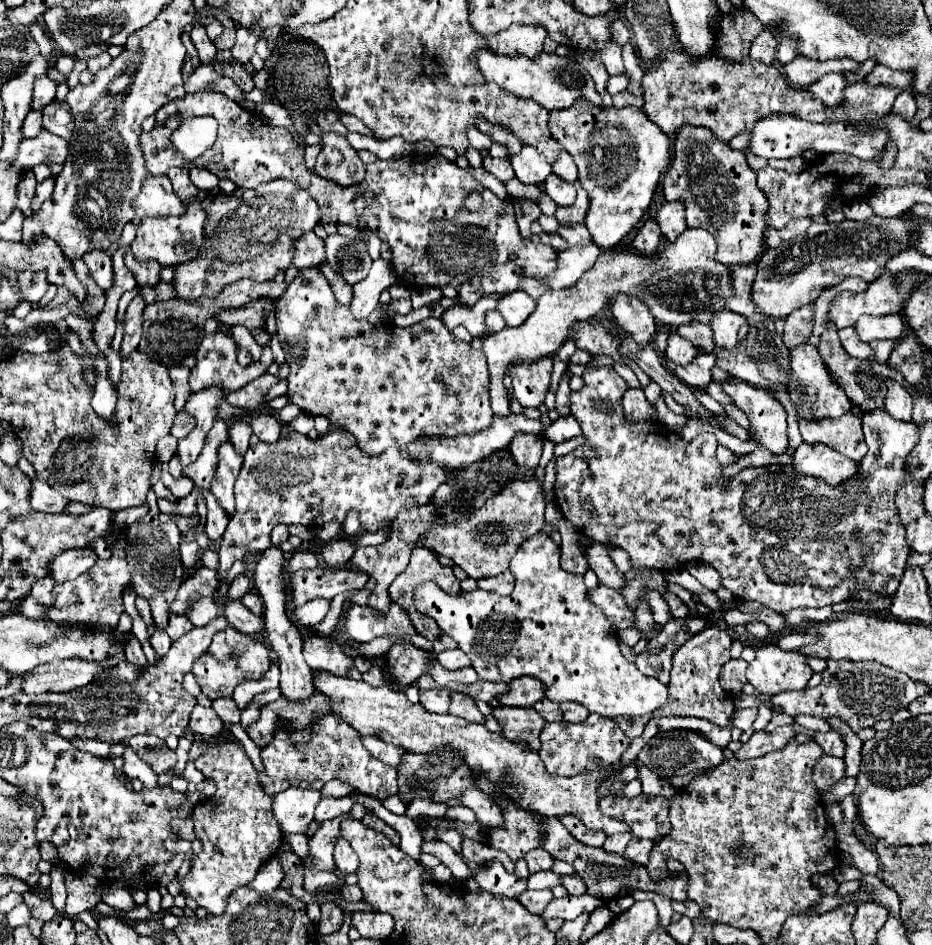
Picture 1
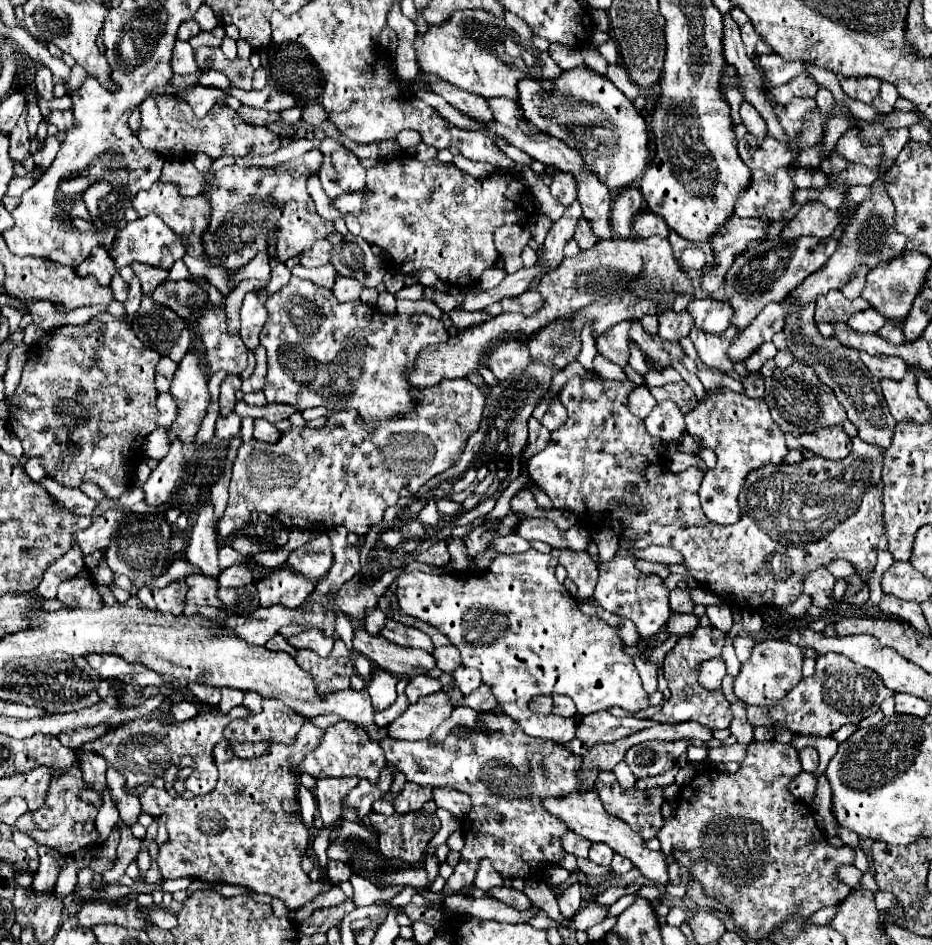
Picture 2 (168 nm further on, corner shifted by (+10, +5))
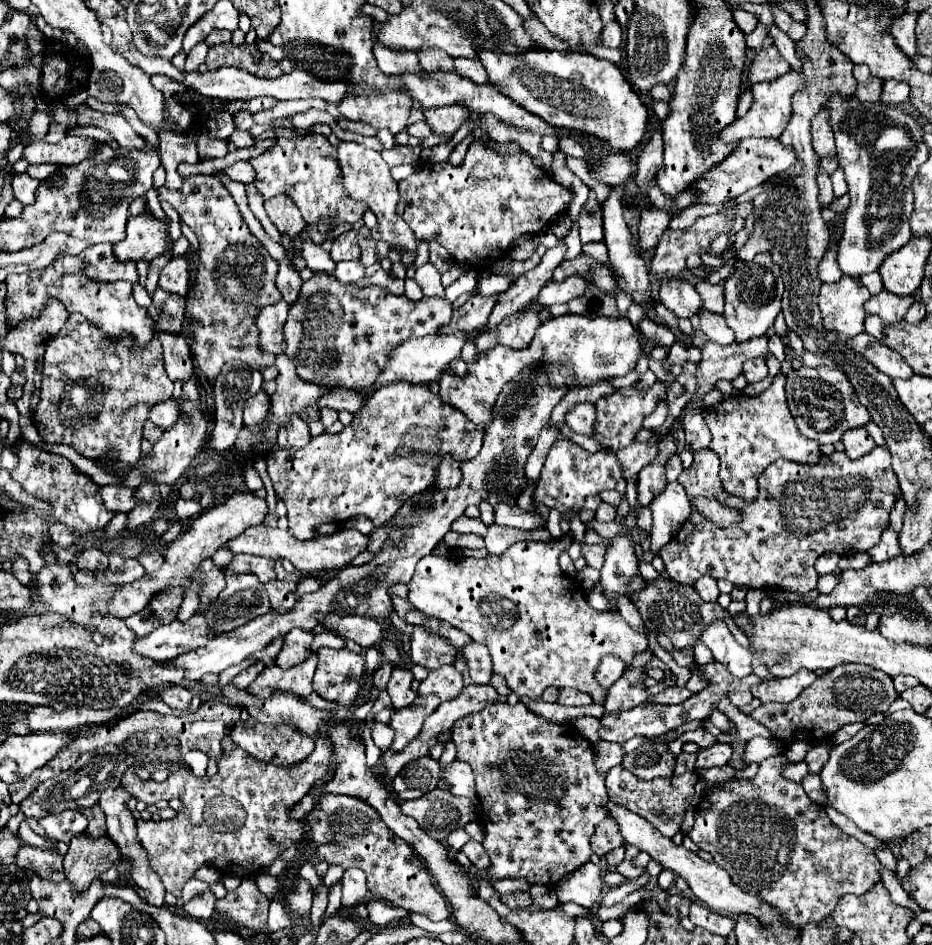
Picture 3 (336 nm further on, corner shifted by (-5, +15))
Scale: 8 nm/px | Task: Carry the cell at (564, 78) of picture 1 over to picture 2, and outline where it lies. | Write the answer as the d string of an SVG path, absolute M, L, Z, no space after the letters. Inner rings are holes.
M454 11L452 19L438 27L428 27L424 35L416 35L414 51L420 73L436 73L444 81L482 97L510 99L516 99L516 83L520 79L556 79L562 73L548 51L538 51L536 47L526 45L526 39L510 29L500 29L500 25L506 25L504 19L488 15L488 11Z

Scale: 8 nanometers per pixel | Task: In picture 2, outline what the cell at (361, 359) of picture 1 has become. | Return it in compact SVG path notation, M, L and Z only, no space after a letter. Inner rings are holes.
M292 277L290 283L280 289L278 293L270 295L270 299L266 301L266 309L268 309L268 321L264 325L264 329L260 331L260 345L266 349L266 355L268 355L268 375L266 375L266 385L264 385L264 395L268 399L268 403L288 403L288 405L294 405L298 407L300 411L308 409L308 407L326 407L330 411L348 411L348 409L356 409L360 413L360 417L364 419L374 419L374 421L384 421L384 419L392 419L396 415L404 415L408 413L414 405L416 405L416 399L412 399L410 391L414 389L412 385L408 385L406 377L404 377L404 371L408 367L412 367L416 355L420 353L420 349L424 347L432 347L432 345L440 345L440 343L446 343L448 341L448 331L446 327L442 325L440 319L434 319L432 315L428 313L420 313L420 315L384 315L382 311L378 311L378 307L372 307L372 305L366 305L362 303L360 299L352 301L352 303L340 303L332 293L330 289L324 289L324 287L318 287L314 285L312 281L308 279L298 279L298 277Z

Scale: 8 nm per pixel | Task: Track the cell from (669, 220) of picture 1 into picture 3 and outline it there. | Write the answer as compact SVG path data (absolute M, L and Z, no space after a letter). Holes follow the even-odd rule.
M647 209L641 213L641 221L639 221L639 237L637 237L637 245L645 251L655 249L659 237L667 231L671 217L663 211L663 209Z

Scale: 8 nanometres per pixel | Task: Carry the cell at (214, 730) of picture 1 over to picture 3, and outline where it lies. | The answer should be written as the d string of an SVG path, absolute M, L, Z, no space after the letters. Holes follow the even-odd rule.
M165 687L161 691L161 701L167 703L171 709L187 709L191 705L191 699L193 699L193 693L185 687Z

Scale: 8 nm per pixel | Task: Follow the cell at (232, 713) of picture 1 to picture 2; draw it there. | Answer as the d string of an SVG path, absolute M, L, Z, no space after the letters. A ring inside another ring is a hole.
M222 689L222 701L218 705L218 709L222 713L228 713L230 709L242 705L242 699L244 699L244 691L232 691L232 689Z

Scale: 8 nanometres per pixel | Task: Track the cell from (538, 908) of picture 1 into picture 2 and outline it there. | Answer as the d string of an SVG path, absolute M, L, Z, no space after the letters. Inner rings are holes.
M492 887L492 889L488 891L488 897L494 897L494 899L498 899L498 901L502 901L502 903L514 907L516 911L526 911L526 909L530 909L528 897L526 897L522 891L516 891L516 889L512 889L512 887Z

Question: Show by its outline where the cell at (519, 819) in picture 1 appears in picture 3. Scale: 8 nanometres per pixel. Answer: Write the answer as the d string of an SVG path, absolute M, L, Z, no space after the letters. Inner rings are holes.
M489 703L485 709L453 725L457 761L471 765L479 797L479 821L485 829L483 847L491 859L485 879L495 883L505 877L523 877L531 885L557 885L559 879L591 857L591 831L607 817L603 803L609 799L605 777L595 765L593 745L571 723L557 725L533 713L525 703Z

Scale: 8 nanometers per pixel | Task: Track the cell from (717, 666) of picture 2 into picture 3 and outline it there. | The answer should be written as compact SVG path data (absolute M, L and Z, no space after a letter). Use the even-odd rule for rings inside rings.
M697 643L697 645L695 645L695 661L697 661L699 665L707 665L707 663L713 663L715 657L713 657L713 653L711 653L709 647L705 647L703 643Z

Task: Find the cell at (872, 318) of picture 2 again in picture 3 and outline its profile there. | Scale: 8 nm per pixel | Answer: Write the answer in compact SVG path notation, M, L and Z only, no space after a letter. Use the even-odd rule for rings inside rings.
M881 291L865 303L865 311L879 315L885 323L899 323L913 301L913 297L895 297L887 291Z

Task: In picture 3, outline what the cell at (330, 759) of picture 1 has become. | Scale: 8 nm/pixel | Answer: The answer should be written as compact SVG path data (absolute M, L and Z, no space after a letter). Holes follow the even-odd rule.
M373 721L373 725L371 725L371 735L373 735L375 745L377 745L381 751L387 751L387 749L391 747L391 743L393 743L395 731L393 731L387 723Z

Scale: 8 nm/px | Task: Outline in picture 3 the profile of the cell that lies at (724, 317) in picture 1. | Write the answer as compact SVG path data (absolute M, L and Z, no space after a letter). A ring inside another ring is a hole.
M699 281L695 285L695 289L699 291L701 299L703 299L703 309L705 311L713 311L713 313L723 313L723 305L725 305L725 281L721 281L719 285L711 285L709 281Z

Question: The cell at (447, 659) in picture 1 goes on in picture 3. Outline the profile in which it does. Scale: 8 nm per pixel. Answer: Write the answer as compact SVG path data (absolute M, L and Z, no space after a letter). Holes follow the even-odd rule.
M471 641L457 655L467 661L469 675L471 675L473 683L489 683L489 677L491 677L491 657L489 657L485 645L479 645L479 643Z

